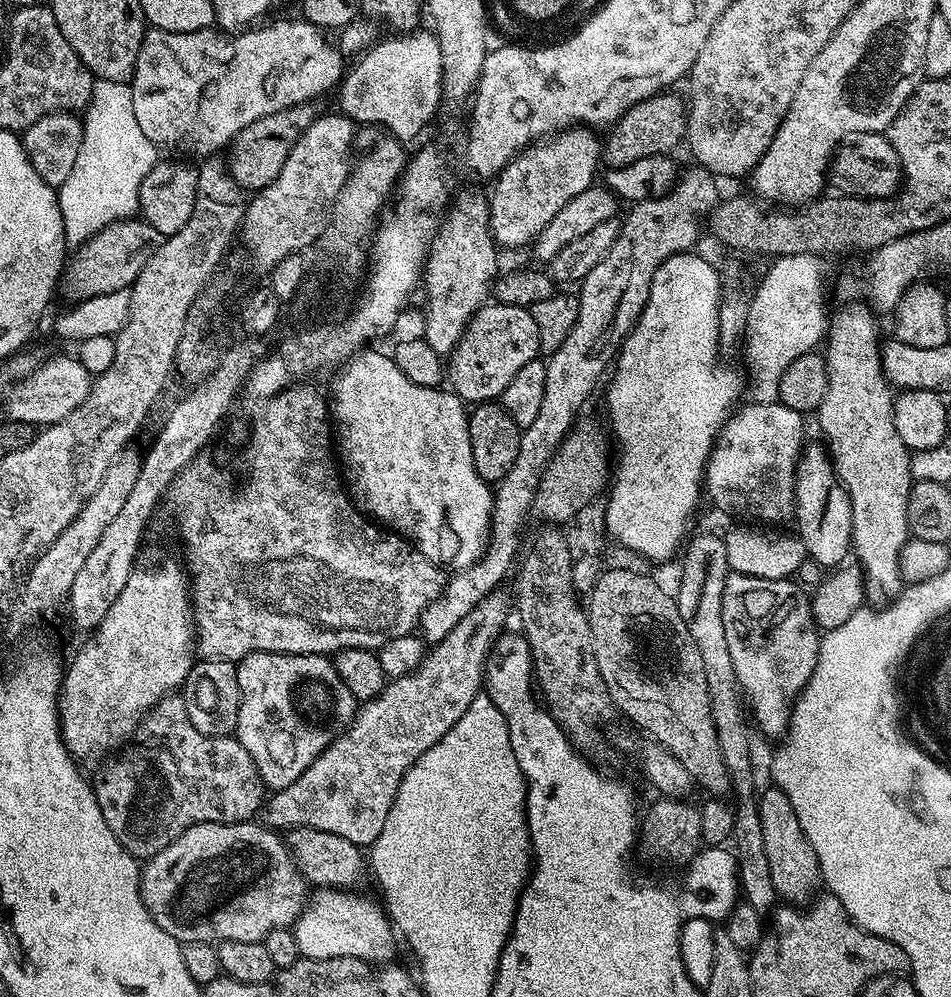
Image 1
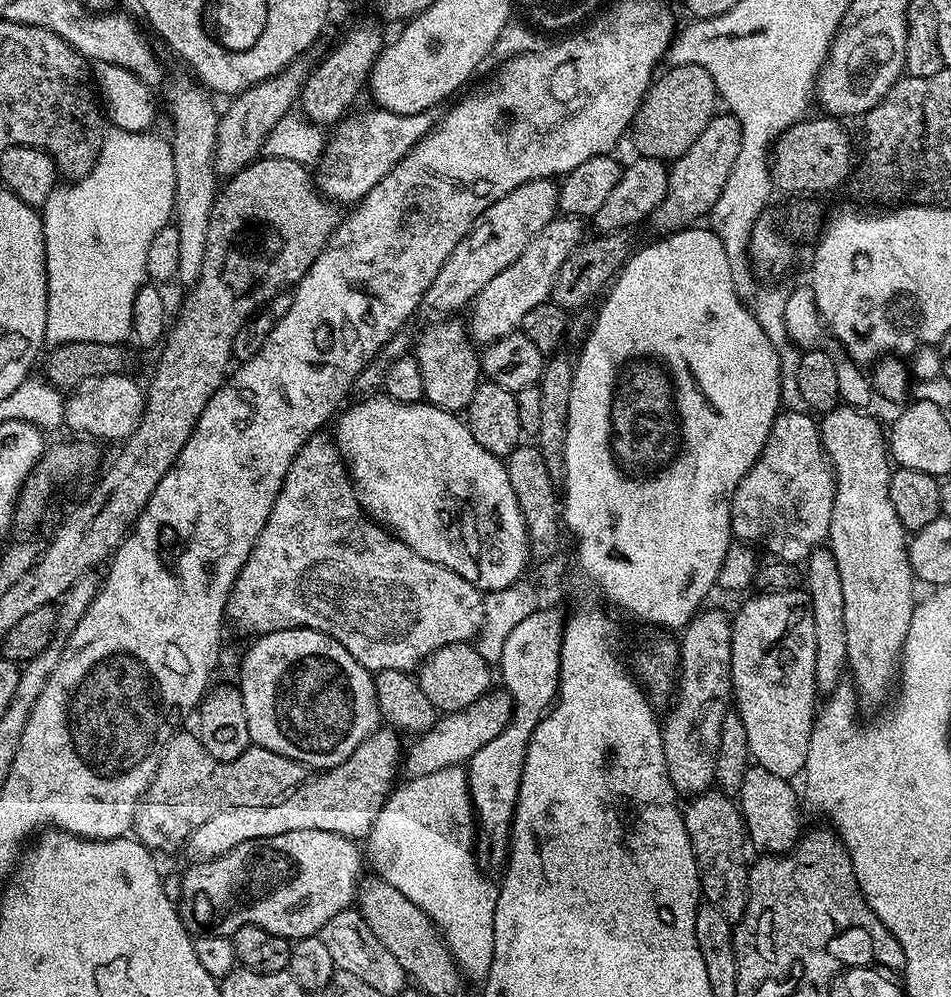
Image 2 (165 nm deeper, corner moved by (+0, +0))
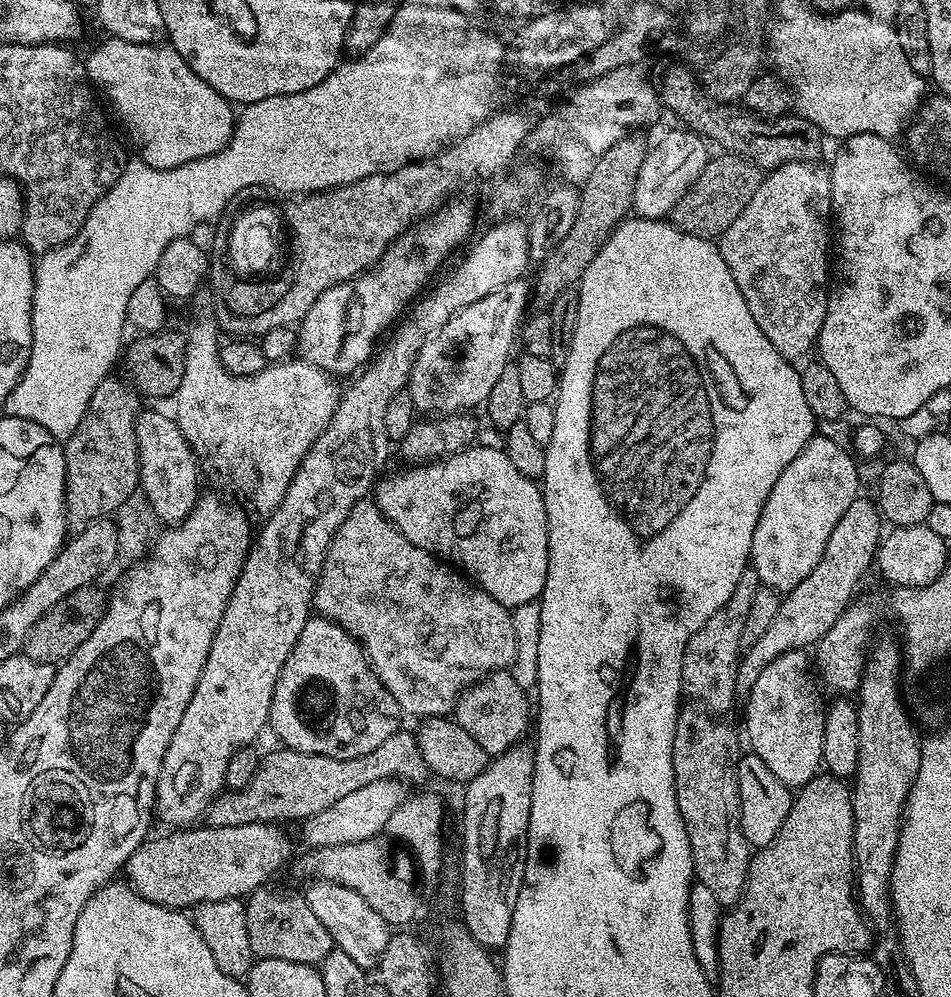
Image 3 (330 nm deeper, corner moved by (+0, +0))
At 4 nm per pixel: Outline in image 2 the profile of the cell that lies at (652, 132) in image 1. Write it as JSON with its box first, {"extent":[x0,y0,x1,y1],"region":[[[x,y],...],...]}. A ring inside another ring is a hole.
{"extent":[630,64,718,162],"region":[[[687,64],[669,67],[667,71],[661,71],[655,77],[652,87],[644,95],[644,101],[632,119],[630,140],[632,136],[640,156],[671,162],[694,146],[698,134],[702,134],[717,115],[718,93],[714,78],[702,66]]]}

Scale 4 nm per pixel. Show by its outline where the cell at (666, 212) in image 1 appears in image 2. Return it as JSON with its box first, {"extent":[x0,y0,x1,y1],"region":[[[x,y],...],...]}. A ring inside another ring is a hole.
{"extent":[650,114,742,233],"region":[[[731,114],[713,116],[706,130],[698,134],[694,146],[690,146],[686,154],[671,161],[668,193],[650,217],[650,224],[657,228],[657,233],[679,232],[681,228],[695,225],[699,221],[696,220],[699,216],[707,217],[711,213],[714,202],[718,202],[718,194],[722,194],[726,186],[726,178],[730,178],[730,170],[734,170],[734,162],[738,158],[741,146],[742,130],[735,116]]]}

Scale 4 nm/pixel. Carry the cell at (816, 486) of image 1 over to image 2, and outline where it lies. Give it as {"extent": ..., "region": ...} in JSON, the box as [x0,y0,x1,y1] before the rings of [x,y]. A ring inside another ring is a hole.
{"extent":[806,546,848,694],"region":[[[821,546],[808,555],[806,591],[814,610],[814,682],[816,691],[820,694],[831,694],[845,679],[848,668],[846,601],[842,598],[842,577],[838,574],[838,562],[834,562],[831,548]]]}

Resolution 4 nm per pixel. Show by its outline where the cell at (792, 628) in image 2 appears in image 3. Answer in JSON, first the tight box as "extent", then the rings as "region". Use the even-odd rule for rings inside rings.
{"extent":[744,650,825,788],"region":[[[804,650],[786,652],[770,662],[766,670],[762,670],[762,674],[758,674],[758,682],[754,682],[746,698],[748,709],[744,716],[748,719],[751,751],[762,758],[766,766],[770,766],[772,773],[778,774],[783,784],[791,788],[803,787],[822,768],[825,709],[822,704],[820,708],[820,696],[816,693],[815,683],[817,681],[810,667],[809,653]]]}

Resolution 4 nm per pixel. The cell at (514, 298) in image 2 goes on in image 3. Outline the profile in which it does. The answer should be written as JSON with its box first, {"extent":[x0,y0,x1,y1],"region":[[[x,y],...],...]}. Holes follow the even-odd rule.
{"extent":[406,278,530,414],"region":[[[521,278],[502,286],[494,294],[486,294],[486,298],[478,298],[478,302],[470,302],[470,306],[458,310],[454,318],[442,326],[442,330],[430,336],[422,350],[418,350],[418,358],[414,362],[406,389],[416,404],[417,413],[464,414],[472,410],[475,404],[483,405],[494,382],[498,380],[498,374],[502,374],[510,362],[511,356],[508,355],[512,352],[512,344],[514,348],[517,343],[521,323],[529,308],[530,284],[527,279]]]}

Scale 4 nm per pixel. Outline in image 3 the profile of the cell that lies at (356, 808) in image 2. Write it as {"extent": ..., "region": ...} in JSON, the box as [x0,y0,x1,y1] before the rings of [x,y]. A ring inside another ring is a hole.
{"extent":[126,823,292,910],"region":[[[279,823],[200,827],[172,830],[169,836],[157,840],[145,839],[130,854],[126,880],[139,896],[177,910],[188,910],[202,902],[247,898],[271,881],[268,879],[292,852],[292,844]]]}

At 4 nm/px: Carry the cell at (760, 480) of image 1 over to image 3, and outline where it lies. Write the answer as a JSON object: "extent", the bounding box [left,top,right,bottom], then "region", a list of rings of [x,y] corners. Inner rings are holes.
{"extent":[750,434,862,594],"region":[[[817,434],[809,439],[808,445],[786,466],[786,470],[778,474],[778,482],[774,482],[762,506],[762,514],[754,526],[752,539],[750,566],[758,574],[763,587],[773,588],[781,594],[789,592],[798,586],[798,582],[802,582],[802,578],[806,578],[806,574],[810,574],[810,570],[814,570],[814,566],[818,566],[822,550],[826,550],[826,542],[830,542],[830,534],[834,526],[838,526],[838,518],[842,518],[850,502],[861,495],[862,485],[857,465],[853,453],[847,447],[835,445],[830,438]]]}

